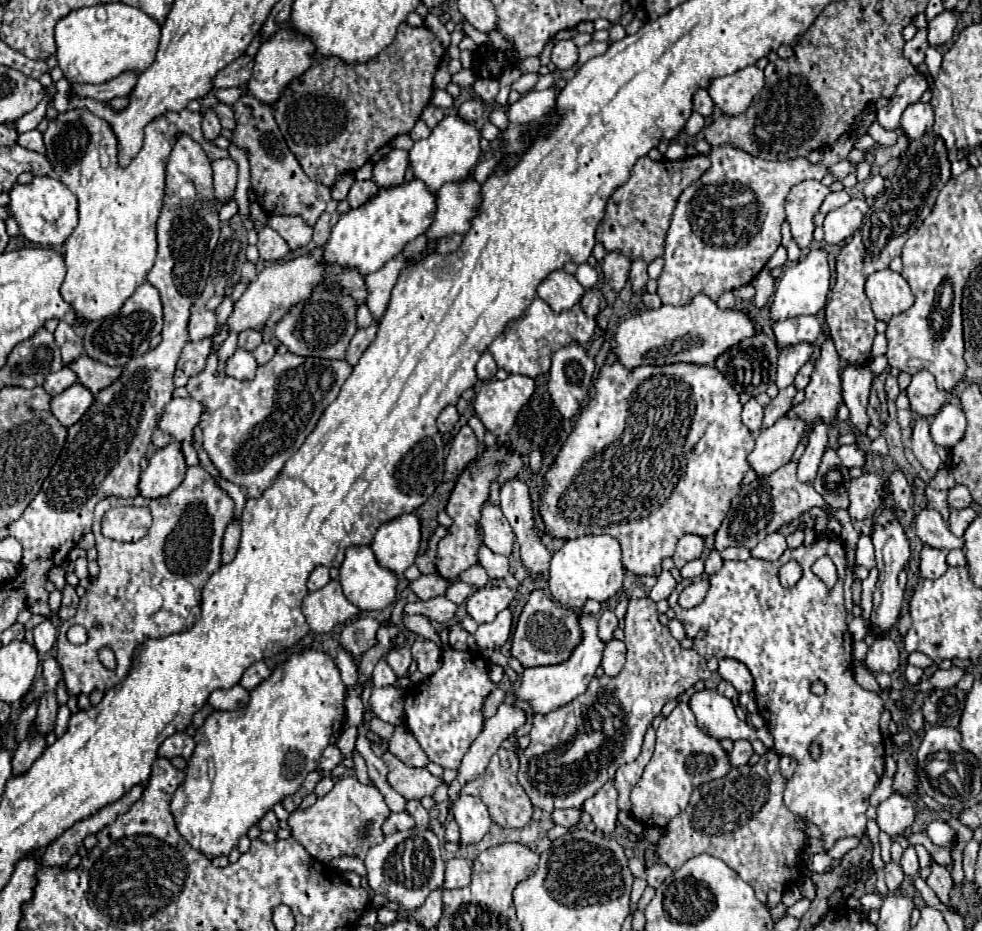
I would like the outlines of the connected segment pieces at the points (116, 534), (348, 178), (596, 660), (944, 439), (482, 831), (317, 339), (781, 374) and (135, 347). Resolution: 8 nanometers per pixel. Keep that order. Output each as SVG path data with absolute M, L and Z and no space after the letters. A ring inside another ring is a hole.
M117 506L103 516L103 534L119 542L137 542L151 526L151 512L147 506Z
M349 172L349 174L343 174L335 184L333 184L333 188L331 188L331 192L333 192L333 198L339 202L339 200L345 200L347 198L347 192L349 192L349 188L351 188L351 184L355 182L355 178L353 178L353 174Z
M581 616L581 628L583 628L583 640L571 654L571 658L563 664L557 666L547 666L547 668L525 668L521 674L521 684L513 688L515 702L529 702L531 714L549 714L565 704L569 704L573 698L585 692L587 684L595 676L597 666L601 664L601 654L603 654L603 644L599 644L597 628L595 628L595 616Z
M945 404L931 420L931 438L937 446L953 448L965 434L965 414L959 406Z
M461 796L453 804L455 820L461 828L461 844L477 844L491 828L487 806L477 796Z
M315 288L307 300L287 310L287 314L277 322L275 336L281 344L287 346L289 352L297 356L345 358L347 346L357 330L355 314L357 314L357 304L353 296L331 294L327 290Z
M799 342L795 346L785 346L779 352L779 362L777 362L777 386L787 388L793 384L797 372L805 362L809 362L813 356L813 344Z
M143 282L133 296L121 306L119 314L89 322L85 326L85 336L83 336L83 348L85 354L101 364L107 366L125 366L131 358L141 356L149 350L149 342L153 336L157 336L163 328L163 310L161 310L161 300L159 292L155 286L149 282Z

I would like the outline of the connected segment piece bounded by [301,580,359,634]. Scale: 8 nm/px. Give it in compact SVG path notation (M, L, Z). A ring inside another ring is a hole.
M331 580L327 586L321 590L309 592L303 598L301 610L307 618L307 624L313 632L327 634L331 632L337 624L347 622L351 616L359 614L359 608L353 606L341 590L341 584Z

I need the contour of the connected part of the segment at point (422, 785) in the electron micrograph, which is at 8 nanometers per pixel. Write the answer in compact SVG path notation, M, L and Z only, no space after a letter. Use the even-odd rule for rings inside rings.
M387 750L383 762L389 768L389 784L407 800L421 800L423 796L433 796L433 792L443 784L443 778L429 774L427 768L409 768Z

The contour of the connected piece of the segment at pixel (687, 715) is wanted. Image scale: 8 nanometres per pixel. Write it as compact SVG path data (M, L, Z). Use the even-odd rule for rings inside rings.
M681 702L657 728L655 752L647 762L641 780L631 790L631 816L645 828L665 828L671 818L685 810L689 796L697 786L723 778L729 770L731 764L727 752L715 738L699 732L687 702Z

